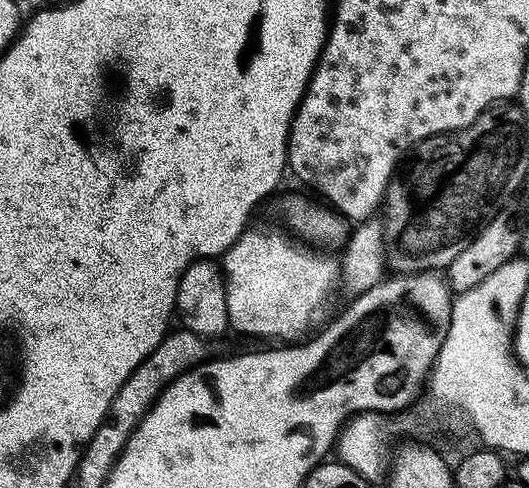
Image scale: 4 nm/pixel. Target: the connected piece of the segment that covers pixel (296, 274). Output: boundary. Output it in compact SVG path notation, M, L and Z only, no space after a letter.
M246 229L242 231L223 256L227 309L234 332L236 330L242 331L245 335L257 337L283 335L287 338L284 340L287 341L300 338L299 335L306 331L317 311L328 301L329 294L333 290L338 290L341 275L341 265L338 258L329 257L327 255L330 254L313 250L300 242L291 244L292 238L284 230L281 231Z

